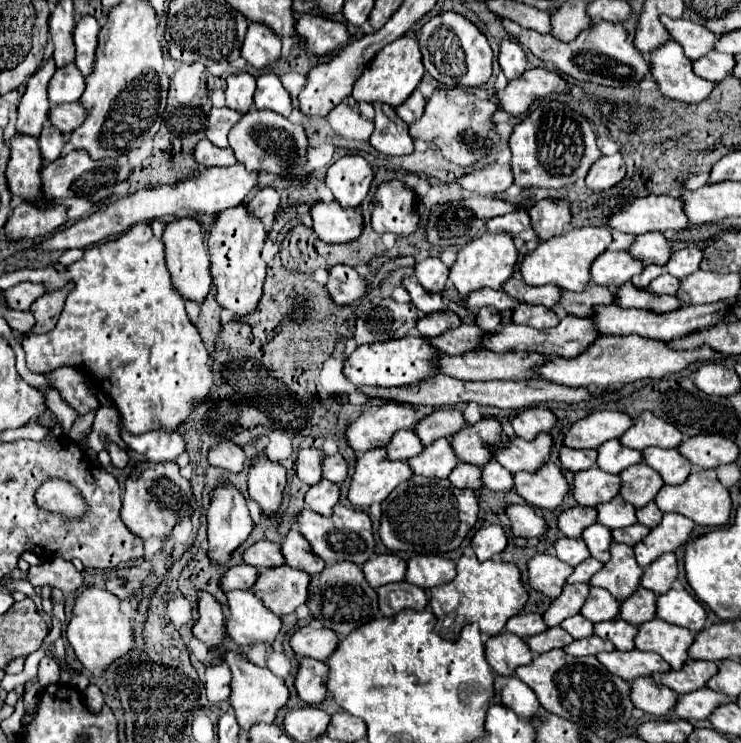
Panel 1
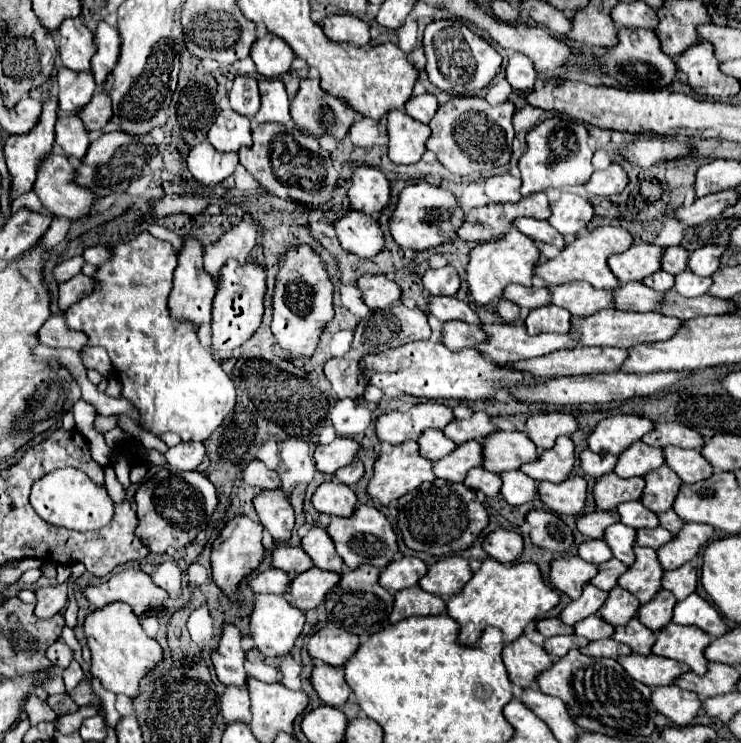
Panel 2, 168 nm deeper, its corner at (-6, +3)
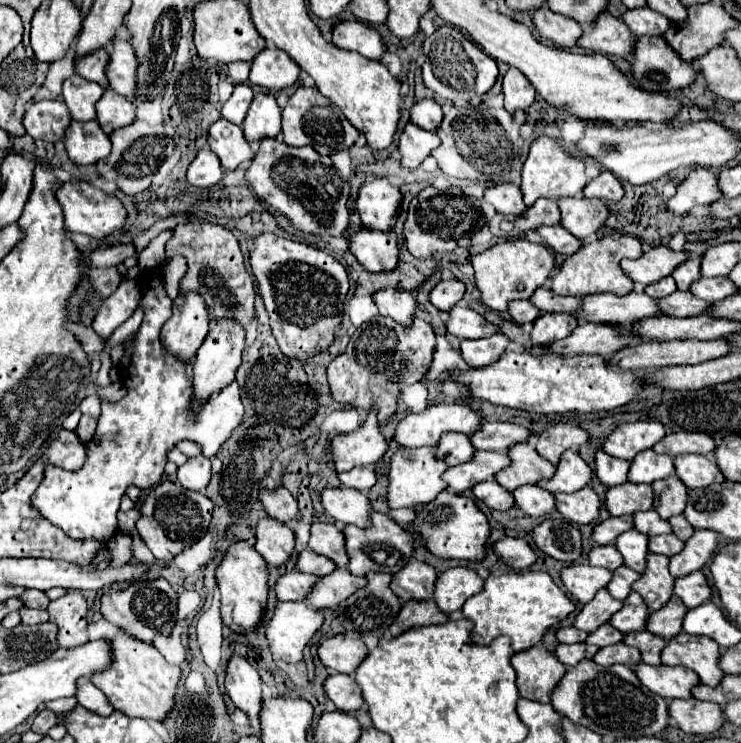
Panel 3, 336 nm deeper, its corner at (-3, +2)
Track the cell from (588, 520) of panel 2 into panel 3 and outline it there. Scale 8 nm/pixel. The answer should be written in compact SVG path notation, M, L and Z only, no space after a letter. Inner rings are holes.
M611 516L595 526L593 540L597 546L607 546L607 544L613 544L619 534L623 534L625 530L631 530L631 528L633 528L633 516L621 516L621 518Z

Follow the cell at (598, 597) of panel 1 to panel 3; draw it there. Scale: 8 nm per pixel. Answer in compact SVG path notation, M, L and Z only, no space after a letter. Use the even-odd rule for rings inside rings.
M631 592L629 598L623 602L623 608L617 614L613 614L611 626L615 626L623 634L641 632L647 630L647 618L649 618L649 610L643 598L637 592Z

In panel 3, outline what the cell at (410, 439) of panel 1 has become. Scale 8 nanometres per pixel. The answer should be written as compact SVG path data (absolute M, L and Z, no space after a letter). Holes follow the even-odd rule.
M443 434L441 442L437 444L437 458L441 458L447 466L457 466L463 462L473 460L477 450L469 442L465 434Z

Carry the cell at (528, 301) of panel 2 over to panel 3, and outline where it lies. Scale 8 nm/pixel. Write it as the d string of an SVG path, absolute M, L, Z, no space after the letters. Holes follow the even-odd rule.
M539 288L531 296L531 302L543 312L565 312L565 314L575 314L575 308L581 304L581 300L583 300L581 296L557 296L549 288Z

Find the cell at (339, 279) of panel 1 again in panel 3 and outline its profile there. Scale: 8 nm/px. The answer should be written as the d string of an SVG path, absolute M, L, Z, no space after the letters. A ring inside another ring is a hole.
M387 288L387 290L373 294L373 300L379 306L379 312L383 316L393 318L397 324L401 324L405 328L411 326L415 312L417 312L417 306L419 306L411 292L393 290L393 288Z

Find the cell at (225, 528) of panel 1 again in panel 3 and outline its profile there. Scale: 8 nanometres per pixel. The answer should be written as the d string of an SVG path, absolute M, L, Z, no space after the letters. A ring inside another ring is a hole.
M233 542L217 570L217 584L221 592L221 618L227 628L231 628L237 634L255 632L269 598L267 580L269 568L263 562L261 554L257 554L257 550L251 548L247 542Z

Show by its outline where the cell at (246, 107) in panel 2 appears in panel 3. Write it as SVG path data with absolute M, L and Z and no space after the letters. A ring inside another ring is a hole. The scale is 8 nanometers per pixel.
M237 84L231 98L223 104L221 116L233 124L243 124L245 114L249 110L249 104L253 100L253 90L247 84Z

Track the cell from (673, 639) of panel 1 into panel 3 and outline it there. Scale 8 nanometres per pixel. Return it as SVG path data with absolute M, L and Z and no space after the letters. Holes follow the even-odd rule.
M681 632L671 638L661 654L663 664L685 666L699 674L701 682L707 686L719 686L725 672L719 668L721 650L717 642L705 636L689 636Z

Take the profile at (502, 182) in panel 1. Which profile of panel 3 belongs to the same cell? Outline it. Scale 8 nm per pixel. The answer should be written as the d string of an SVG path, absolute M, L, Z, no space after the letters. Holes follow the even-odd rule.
M497 184L489 190L485 190L485 200L489 204L493 204L493 208L501 214L519 216L527 210L527 206L523 204L521 190L515 184Z

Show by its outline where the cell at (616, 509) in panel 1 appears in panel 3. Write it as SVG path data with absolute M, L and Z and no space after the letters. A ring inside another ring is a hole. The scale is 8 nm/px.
M655 510L649 512L637 512L635 516L635 530L647 534L647 536L659 536L659 534L671 534L673 528L667 520L659 518Z

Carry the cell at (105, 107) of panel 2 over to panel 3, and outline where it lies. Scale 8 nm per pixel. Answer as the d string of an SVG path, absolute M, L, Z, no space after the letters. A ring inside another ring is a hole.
M105 90L105 94L97 102L97 122L101 124L105 134L129 126L131 122L135 122L135 114L137 106L125 96L113 94L113 90Z

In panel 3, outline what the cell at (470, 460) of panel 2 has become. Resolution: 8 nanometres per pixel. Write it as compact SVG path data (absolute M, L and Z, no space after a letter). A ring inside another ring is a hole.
M475 452L471 462L465 462L461 466L453 466L443 474L443 480L449 484L451 492L465 492L471 490L475 484L485 482L497 474L497 470L503 470L509 466L509 456L505 452Z

